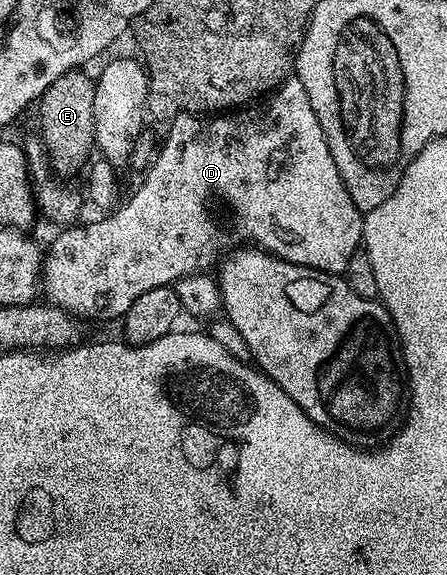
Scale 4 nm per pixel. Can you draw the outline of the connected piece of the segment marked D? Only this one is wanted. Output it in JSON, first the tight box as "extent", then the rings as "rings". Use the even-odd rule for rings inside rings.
{"extent":[42,77,366,317],"rings":[[[295,77],[285,79],[263,101],[245,106],[235,113],[220,113],[215,117],[201,117],[196,113],[180,113],[175,117],[177,119],[173,121],[172,128],[169,129],[168,136],[165,137],[164,144],[160,147],[160,156],[153,161],[148,176],[140,183],[140,188],[124,204],[121,202],[115,210],[108,213],[113,213],[113,215],[108,215],[105,219],[98,220],[97,223],[88,223],[85,227],[80,227],[81,225],[65,226],[61,230],[64,232],[53,241],[52,248],[49,251],[47,248],[42,259],[42,291],[43,294],[44,291],[48,294],[47,302],[51,306],[61,307],[63,311],[68,311],[77,317],[85,317],[84,315],[123,317],[130,309],[130,305],[134,305],[134,301],[138,301],[138,297],[142,297],[142,293],[146,293],[149,289],[175,284],[177,279],[182,279],[185,275],[203,272],[212,262],[212,266],[217,262],[216,250],[219,247],[236,249],[245,241],[251,241],[268,254],[275,255],[277,259],[297,263],[299,267],[314,267],[317,271],[338,276],[343,276],[349,270],[366,238],[366,219],[360,208],[354,205],[354,201],[342,181],[338,165],[334,165],[330,145],[326,145],[322,125],[310,105],[310,97],[300,79]]]}

